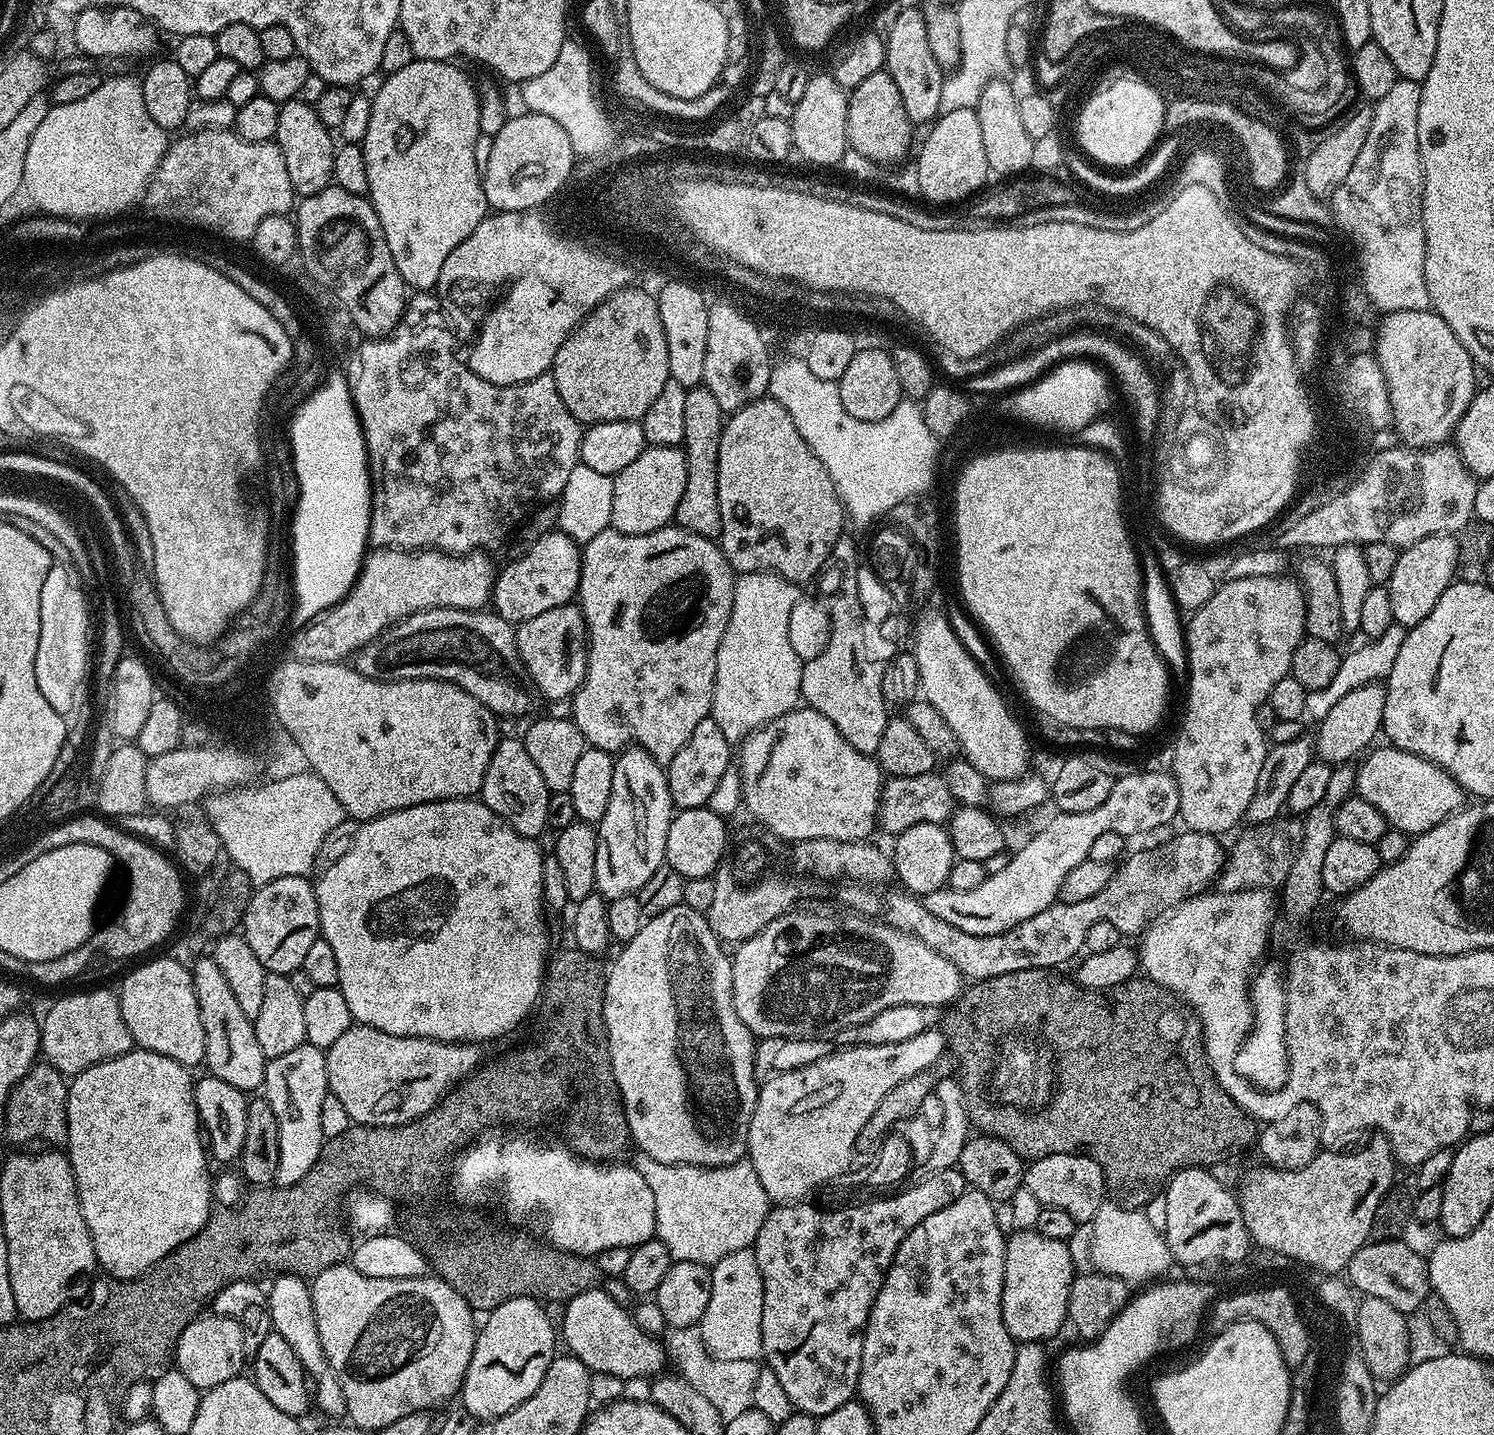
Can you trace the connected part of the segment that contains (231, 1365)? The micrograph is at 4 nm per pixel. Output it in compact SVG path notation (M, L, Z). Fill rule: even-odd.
M201 1314L182 1330L174 1353L175 1371L186 1374L189 1382L201 1390L222 1386L230 1378L241 1375L246 1368L244 1331L234 1318L223 1314Z

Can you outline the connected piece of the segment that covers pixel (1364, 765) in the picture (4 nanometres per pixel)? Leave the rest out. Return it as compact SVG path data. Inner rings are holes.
M1391 746L1383 747L1373 747L1359 761L1361 764L1358 764L1356 774L1356 792L1366 798L1370 806L1378 806L1391 827L1415 838L1438 826L1438 822L1442 822L1447 816L1460 811L1466 793L1445 768L1439 768L1437 764L1421 756Z

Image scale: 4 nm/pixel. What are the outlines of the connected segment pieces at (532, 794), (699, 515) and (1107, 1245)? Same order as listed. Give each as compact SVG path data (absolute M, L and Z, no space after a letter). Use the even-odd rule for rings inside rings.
M501 739L490 758L490 766L486 766L486 778L478 793L483 804L494 810L494 814L498 814L498 818L505 820L518 834L540 838L548 828L546 806L549 795L542 774L538 774L538 766L534 766L530 754L526 754L523 739Z
M701 386L688 389L684 415L686 434L682 445L686 454L686 490L682 490L682 502L678 502L674 520L679 527L709 538L720 535L718 442L722 438L725 419L722 406L718 406L718 401L708 388Z
M1105 1202L1103 1206L1100 1207L1099 1210L1096 1212L1096 1216L1094 1219L1090 1222L1090 1228L1092 1228L1092 1264L1091 1267L1095 1269L1097 1272L1104 1273L1105 1276L1121 1276L1123 1280L1129 1281L1129 1282L1135 1282L1135 1280L1148 1280L1144 1282L1152 1282L1155 1281L1157 1278L1163 1277L1160 1276L1163 1274L1164 1271L1167 1270L1168 1267L1173 1267L1174 1261L1172 1258L1172 1252L1170 1249L1168 1249L1168 1242L1164 1239L1163 1231L1159 1227L1156 1228L1154 1225L1151 1224L1150 1221L1147 1220L1146 1217L1144 1217L1145 1213L1140 1210L1133 1210L1131 1208L1121 1208L1120 1205L1114 1204L1111 1202Z

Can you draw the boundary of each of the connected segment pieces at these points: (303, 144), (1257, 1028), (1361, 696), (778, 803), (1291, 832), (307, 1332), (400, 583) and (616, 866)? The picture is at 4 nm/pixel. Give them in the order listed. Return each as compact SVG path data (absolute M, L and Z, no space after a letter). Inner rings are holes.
M299 98L288 100L280 105L278 130L274 143L282 150L286 158L286 171L290 173L290 182L297 197L313 196L333 183L332 163L337 145L332 144L333 133L318 118L315 107Z
M1270 960L1253 975L1249 996L1252 1002L1252 1028L1235 1056L1237 1075L1246 1077L1261 1091L1280 1089L1289 1074L1288 1047L1285 1044L1285 990L1287 988L1285 961Z
M1377 682L1358 686L1350 690L1336 703L1326 718L1317 725L1318 734L1314 736L1314 752L1317 759L1333 766L1353 761L1359 757L1374 741L1376 734L1381 733L1386 706L1385 685Z
M797 706L791 712L780 716L775 722L764 725L757 732L752 732L744 737L738 748L738 771L742 782L742 794L744 795L743 807L748 808L748 812L764 828L769 828L776 836L781 836L784 840L799 842L802 840L837 840L838 842L854 842L855 840L867 841L872 831L877 831L878 817L880 814L880 789L882 787L882 773L879 764L873 757L862 754L838 734L838 726L830 722L822 714L815 712L813 708L807 706Z
M1282 814L1270 822L1251 825L1246 830L1227 851L1224 869L1216 883L1219 891L1238 893L1246 889L1279 889L1290 872L1294 855L1304 837L1303 821Z
M280 1274L275 1277L272 1288L267 1289L268 1309L272 1319L272 1331L282 1334L286 1342L290 1342L290 1350L298 1354L298 1362L302 1362L304 1374L314 1389L314 1404L328 1416L347 1417L346 1394L342 1394L342 1386L338 1386L338 1378L334 1378L334 1370L330 1370L330 1362L322 1350L322 1338L318 1338L318 1322L314 1318L314 1306L309 1285L301 1277L291 1274Z
M372 548L371 551L365 555L360 565L360 575L356 577L356 582L352 585L351 590L348 591L338 603L334 606L330 606L322 614L318 614L309 624L303 625L303 627L297 631L300 633L292 640L291 655L297 660L305 660L306 662L330 662L331 664L338 664L347 661L363 644L369 644L374 637L382 635L387 628L397 624L399 620L405 620L406 617L413 616L416 612L425 612L431 608L461 608L462 610L483 609L492 599L492 587L496 585L496 574L498 571L497 565L492 565L492 560L488 556L491 555L485 554L483 551L466 552L463 556L453 556L451 552L437 552L435 550Z
M629 746L615 757L609 805L597 824L596 892L607 901L637 893L665 861L666 836L674 815L667 771L644 748Z

